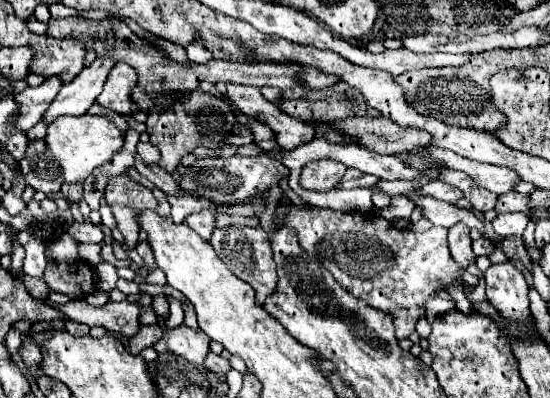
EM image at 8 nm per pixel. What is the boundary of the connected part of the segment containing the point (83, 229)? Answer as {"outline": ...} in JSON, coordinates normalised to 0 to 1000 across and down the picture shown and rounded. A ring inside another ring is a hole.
{"outline":[[[162,553],[155,558],[133,558],[133,568],[122,573],[122,583],[140,603],[140,608],[165,608],[165,613],[180,613],[184,598],[187,598],[187,583],[184,583],[184,568],[176,563],[165,563]]]}

